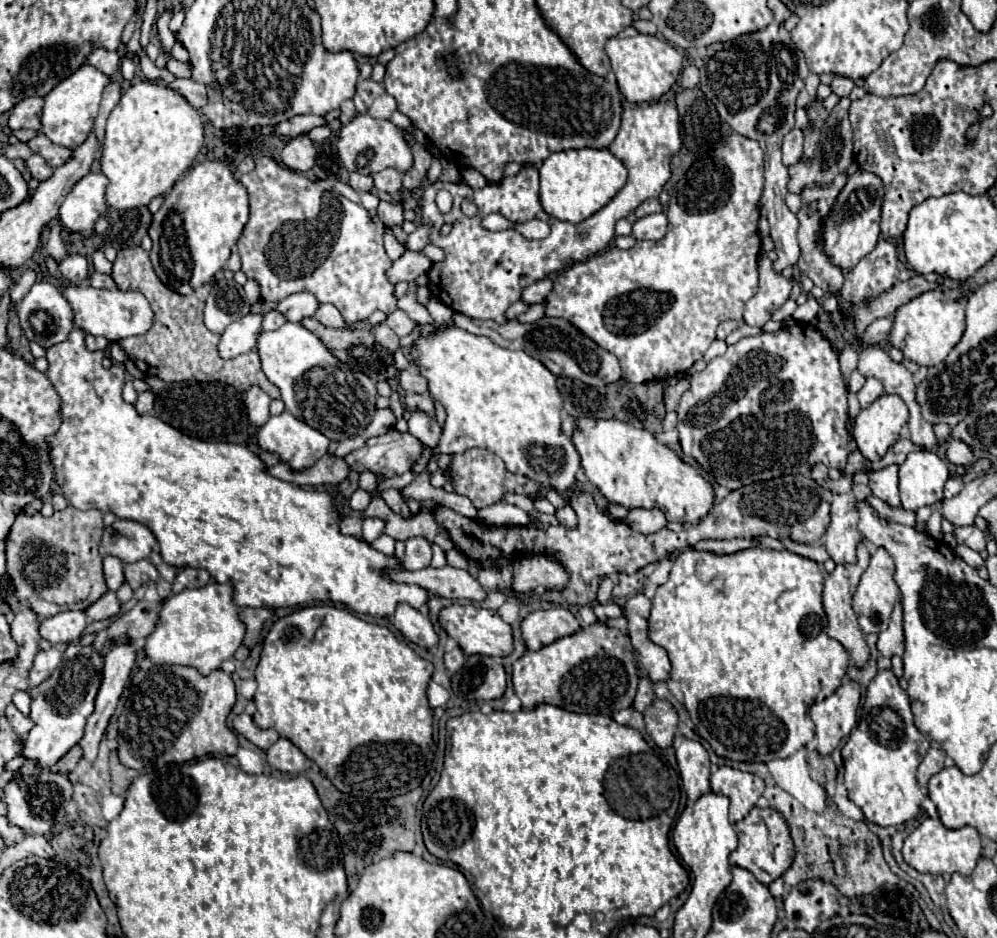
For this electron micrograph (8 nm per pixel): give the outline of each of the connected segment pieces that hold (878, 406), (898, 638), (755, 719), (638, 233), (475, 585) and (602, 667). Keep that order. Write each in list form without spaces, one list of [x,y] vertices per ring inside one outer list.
[[[883,394],[869,408],[861,410],[855,420],[855,440],[861,454],[877,462],[899,440],[909,412],[905,402],[895,394]]]
[[[897,600],[895,608],[891,612],[889,628],[879,634],[877,648],[887,658],[891,658],[895,654],[903,656],[903,608],[901,608],[901,600]]]
[[[749,548],[731,556],[717,556],[711,552],[681,552],[671,568],[669,580],[661,584],[653,596],[653,608],[649,616],[649,640],[667,650],[671,660],[671,678],[681,684],[681,692],[685,696],[685,708],[695,724],[695,732],[709,742],[713,752],[721,758],[729,758],[735,762],[755,762],[767,764],[777,758],[789,758],[799,748],[807,746],[813,740],[815,726],[809,718],[809,706],[815,702],[821,690],[821,672],[827,668],[839,668],[839,678],[845,676],[849,654],[847,650],[833,638],[827,636],[827,616],[821,604],[823,596],[823,574],[817,562],[801,558],[793,552],[777,552],[771,548]]]
[[[657,212],[657,214],[649,214],[645,218],[639,218],[633,224],[633,236],[637,240],[661,240],[665,238],[665,232],[669,230],[669,220],[665,216],[665,212]]]
[[[429,566],[417,572],[407,572],[405,568],[401,568],[389,572],[389,578],[393,578],[395,582],[423,586],[431,594],[443,598],[457,598],[469,602],[481,602],[487,598],[487,590],[479,584],[477,578],[473,578],[467,570],[453,566],[443,566],[443,568]]]
[[[605,624],[585,626],[579,634],[565,636],[537,652],[527,650],[511,672],[513,688],[523,708],[531,710],[537,704],[559,706],[579,714],[603,714],[613,716],[615,712],[633,706],[637,694],[637,662],[629,650],[629,638]]]

